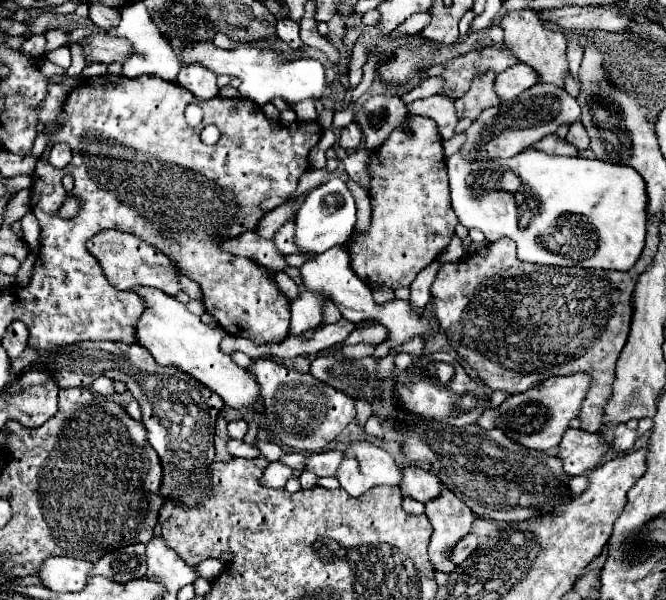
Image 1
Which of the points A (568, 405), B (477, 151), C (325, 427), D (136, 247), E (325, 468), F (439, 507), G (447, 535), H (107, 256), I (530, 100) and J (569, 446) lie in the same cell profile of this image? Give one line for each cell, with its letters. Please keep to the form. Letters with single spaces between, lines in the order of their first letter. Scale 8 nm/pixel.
A
B I
C
D H
E
F G
J

